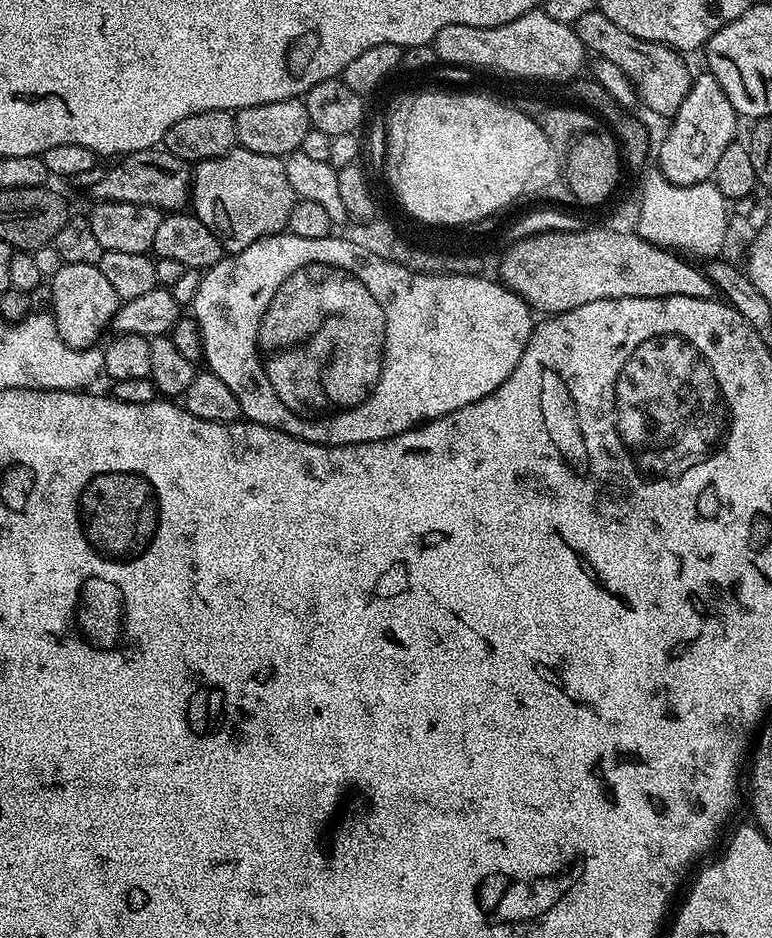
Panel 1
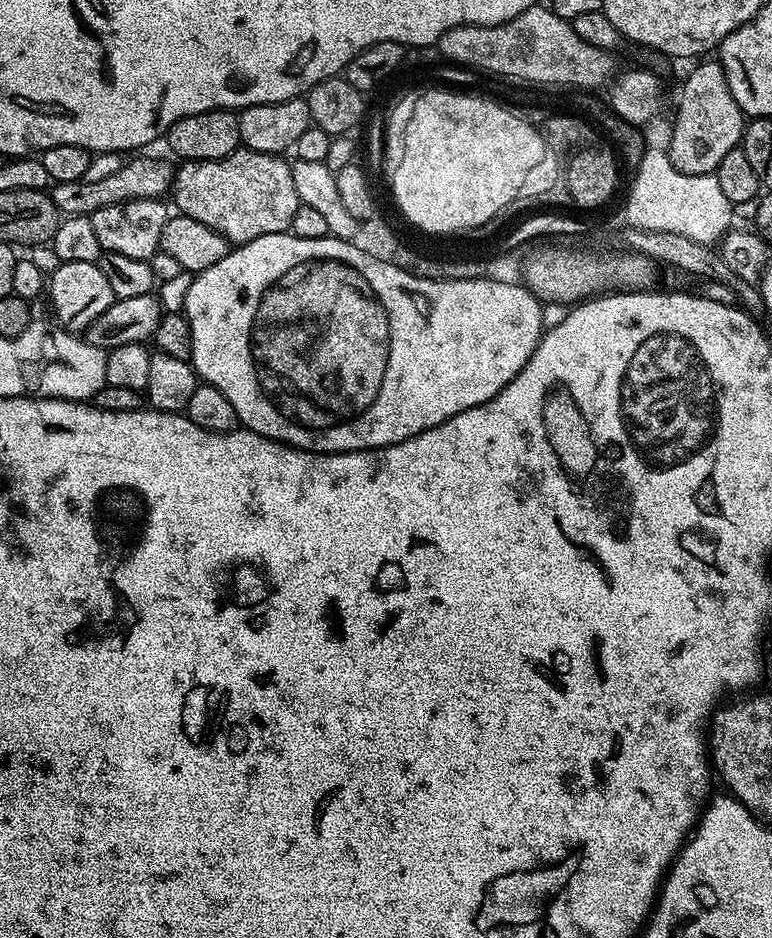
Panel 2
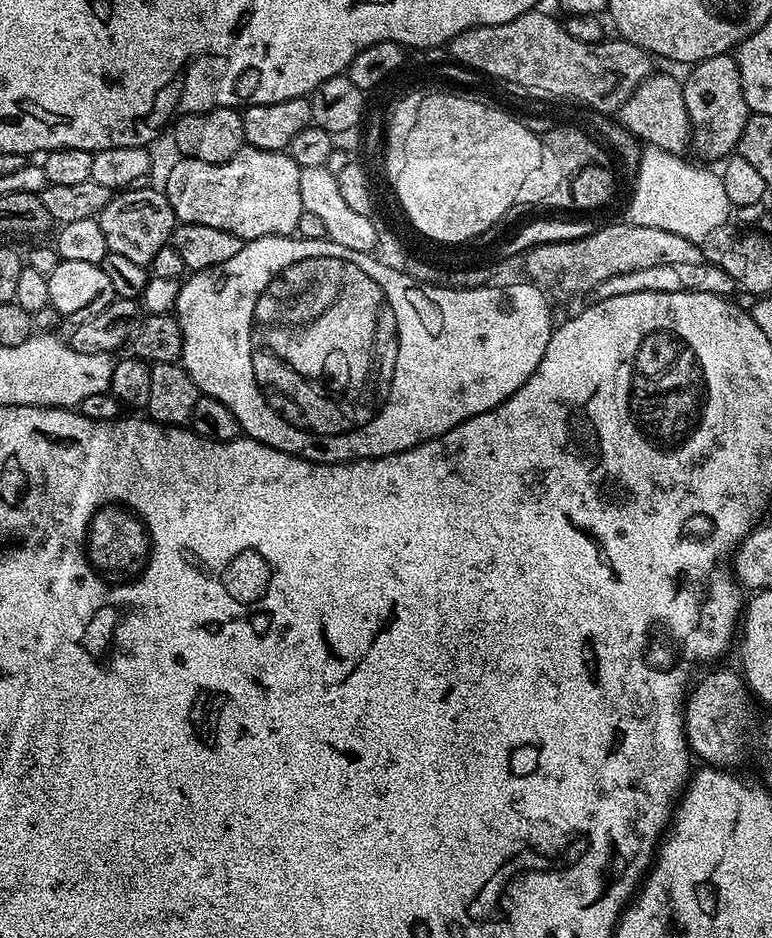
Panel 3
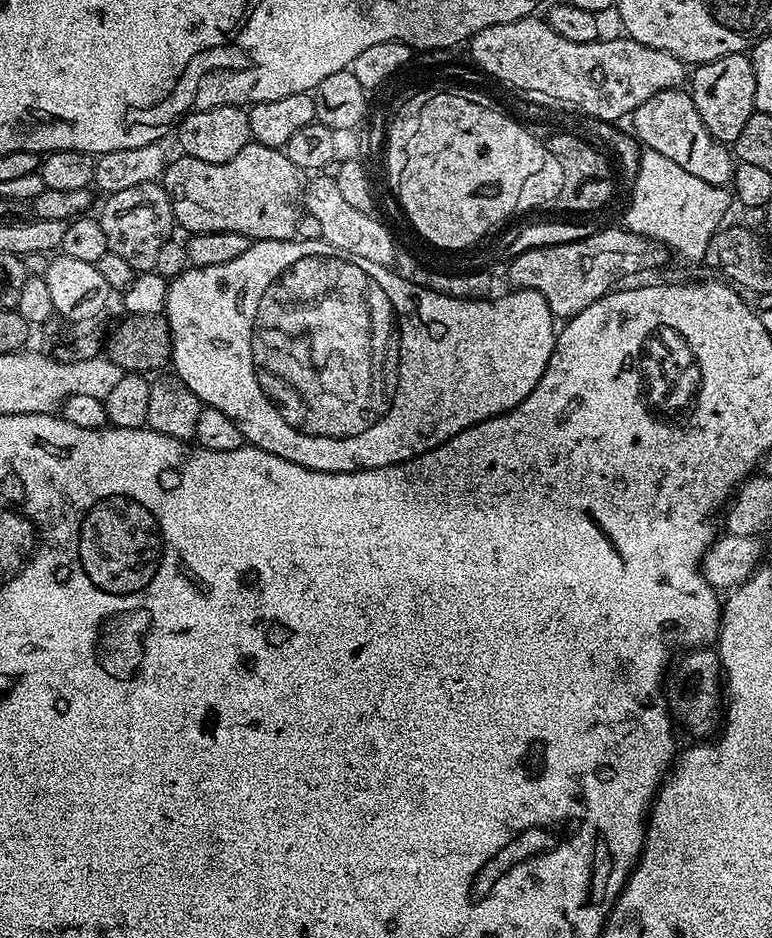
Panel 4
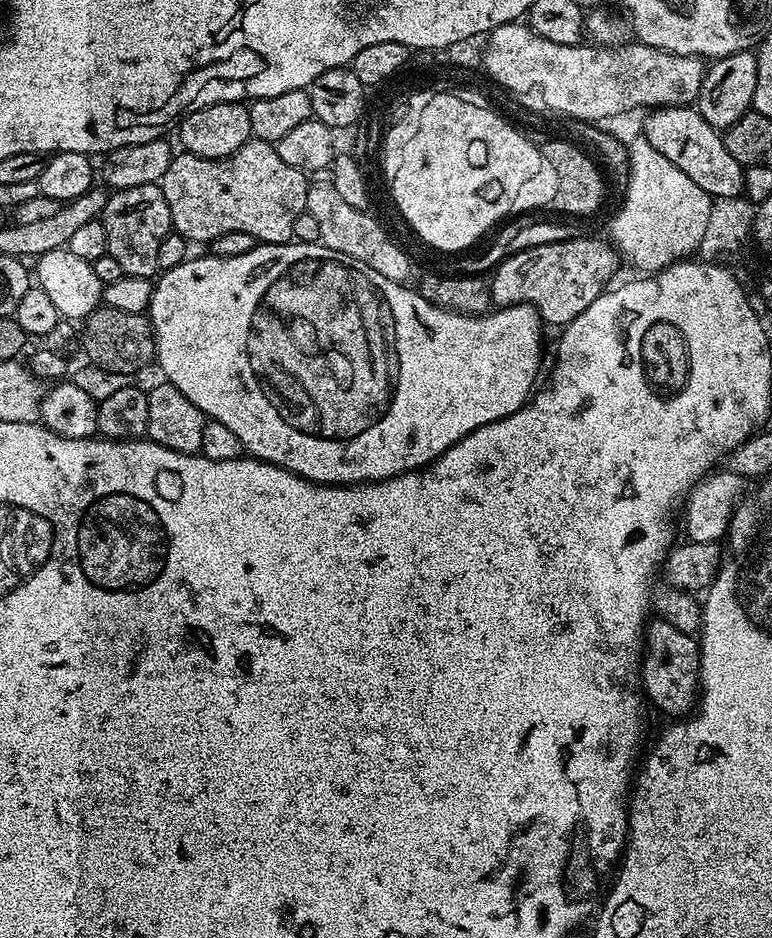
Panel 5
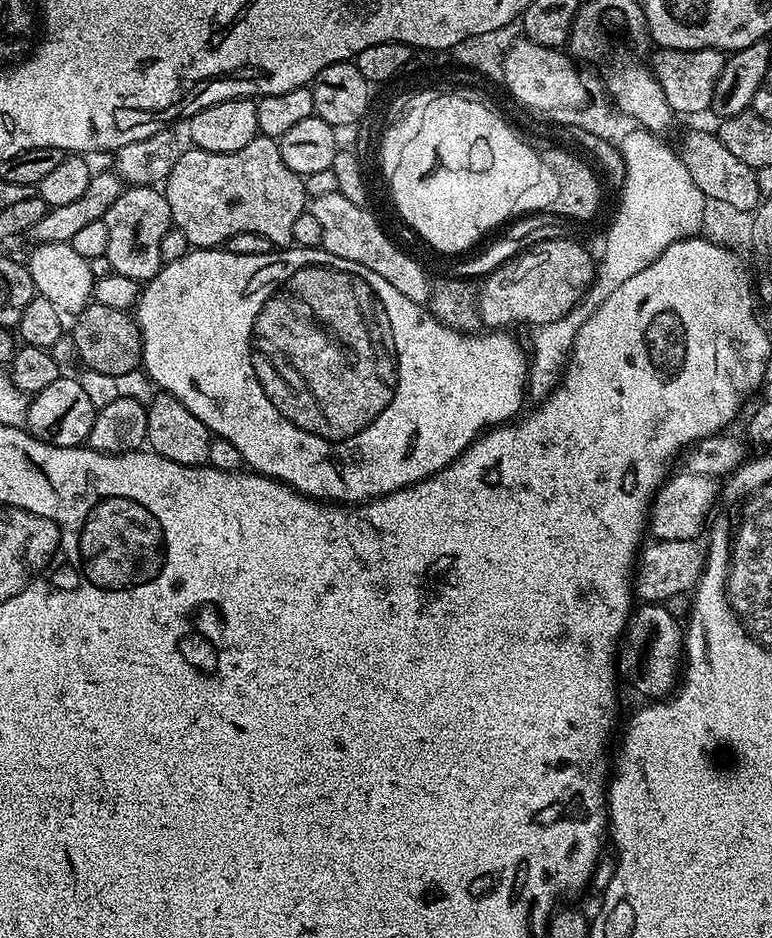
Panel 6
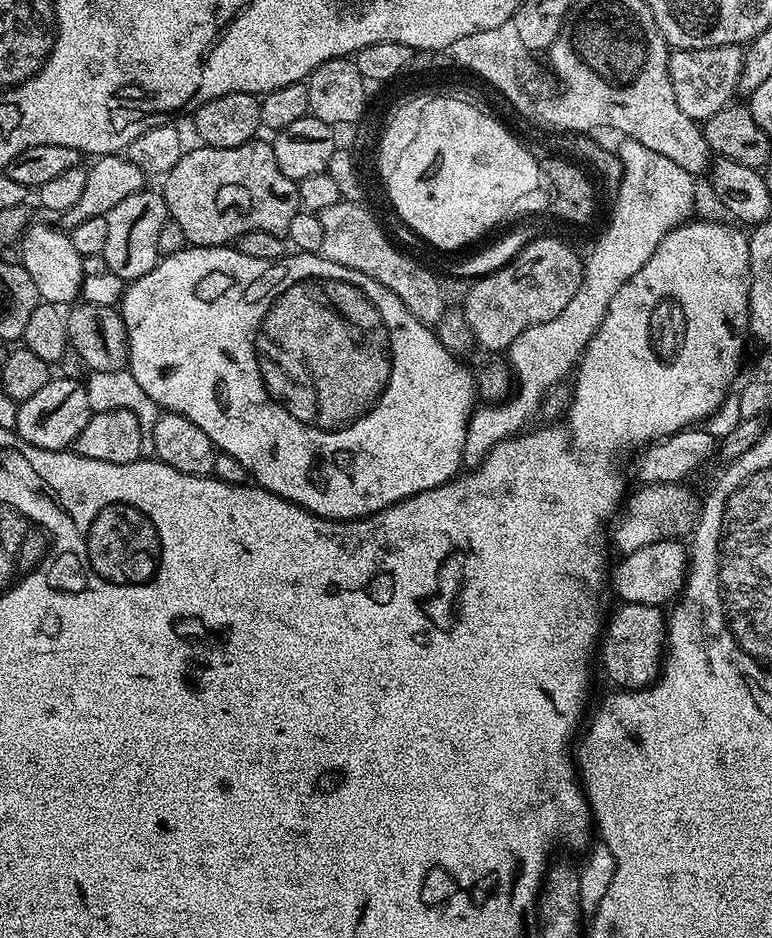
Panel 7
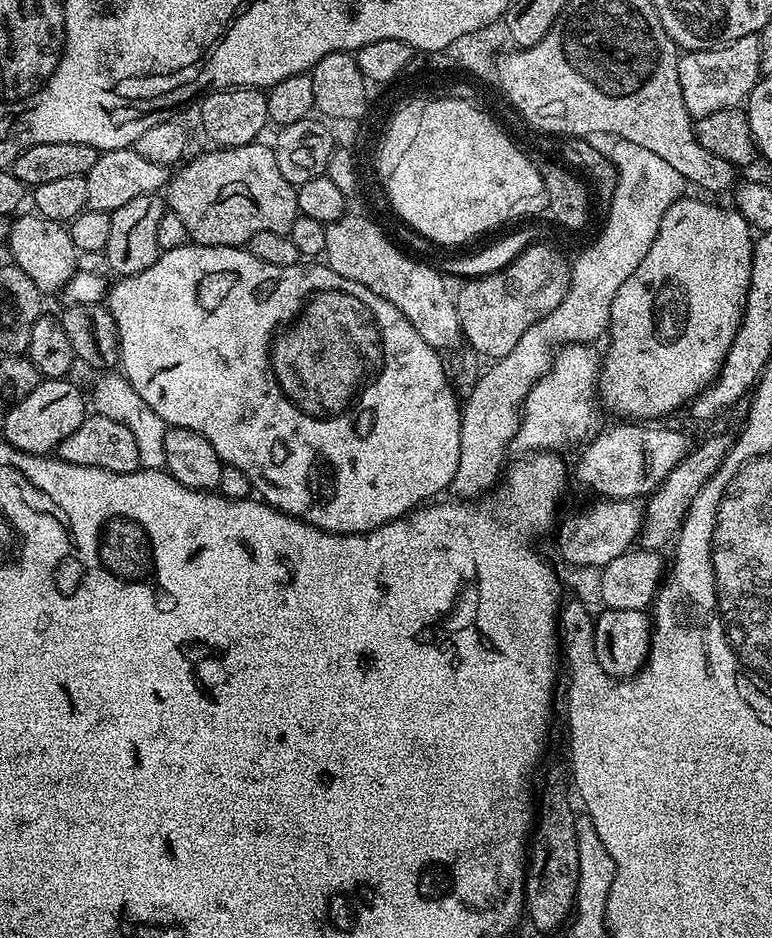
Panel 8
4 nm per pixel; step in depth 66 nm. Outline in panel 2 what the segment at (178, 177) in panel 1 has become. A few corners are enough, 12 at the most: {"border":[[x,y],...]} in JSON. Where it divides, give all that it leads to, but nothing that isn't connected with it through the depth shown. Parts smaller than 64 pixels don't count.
{"border":[[144,155],[99,182],[55,184],[64,216],[154,200],[172,186],[173,165]]}

